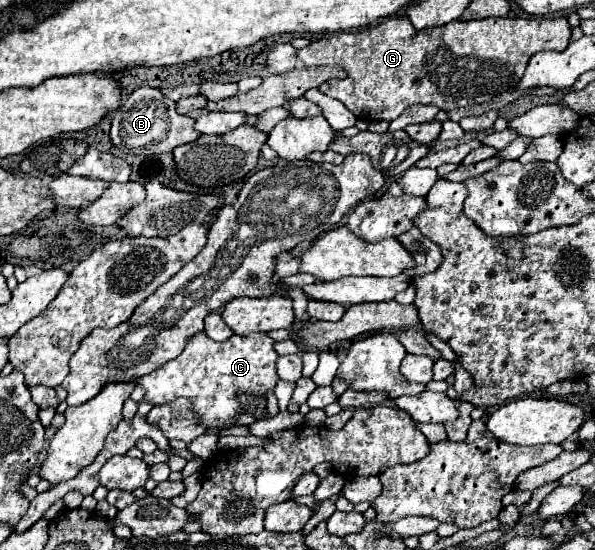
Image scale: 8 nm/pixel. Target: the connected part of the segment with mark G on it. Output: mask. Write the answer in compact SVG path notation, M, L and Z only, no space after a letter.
M391 17L391 19L385 19L383 23L379 23L377 27L367 27L367 29L359 29L359 31L341 31L341 33L333 33L333 35L327 35L319 41L313 41L309 47L305 49L299 49L297 51L297 57L303 65L341 65L345 71L347 71L347 79L339 81L339 79L331 79L331 81L325 81L319 89L321 93L333 97L333 99L339 99L357 119L363 119L363 121L393 121L397 119L407 107L415 105L415 103L421 103L421 105L435 105L443 111L451 111L451 109L457 109L457 107L467 107L467 105L477 105L477 103L487 103L489 99L493 99L495 95L501 95L513 87L517 87L517 83L521 81L523 73L525 73L525 67L529 63L529 59L539 53L539 51L565 51L567 45L569 45L569 37L571 37L571 27L567 23L565 17L541 17L541 19L515 19L515 17L503 17L503 19L477 19L477 21L451 21L443 27L437 27L437 29L423 29L423 31L415 31L415 27L411 25L411 21L407 17Z

